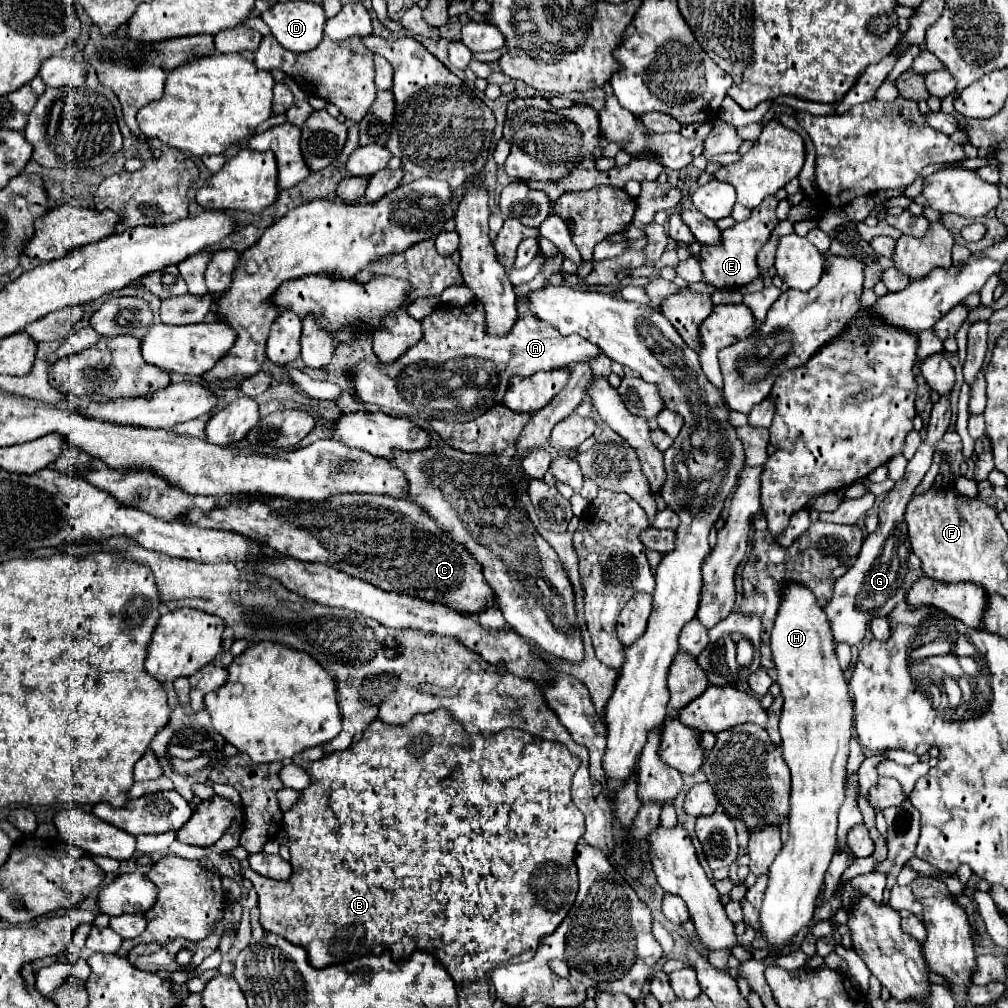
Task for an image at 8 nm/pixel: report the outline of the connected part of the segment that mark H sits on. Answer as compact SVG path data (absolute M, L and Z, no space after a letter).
M785 581L779 589L781 605L771 631L771 651L777 671L777 683L785 699L779 721L781 749L787 767L791 769L791 811L789 811L789 841L769 867L769 885L759 911L761 933L769 945L787 947L791 939L813 919L815 901L823 887L823 877L837 843L837 811L845 799L845 763L849 755L849 739L853 727L853 697L847 689L843 669L835 653L831 623L819 607L815 593L799 583Z

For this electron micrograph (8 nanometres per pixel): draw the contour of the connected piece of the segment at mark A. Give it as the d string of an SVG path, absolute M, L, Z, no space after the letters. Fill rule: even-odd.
M559 251L555 257L545 260L543 271L535 275L533 281L515 287L519 323L515 323L515 331L511 331L511 335L503 339L487 337L483 331L483 305L479 301L465 307L437 307L421 321L423 339L403 353L395 363L387 367L367 361L357 363L351 373L355 393L369 405L409 419L467 423L501 403L509 377L513 375L527 377L535 371L571 371L571 367L577 363L591 365L591 361L599 357L599 347L579 335L561 337L559 331L547 327L547 323L539 323L539 319L527 311L527 303L523 303L523 295L543 287L549 275L561 269L564 259Z

